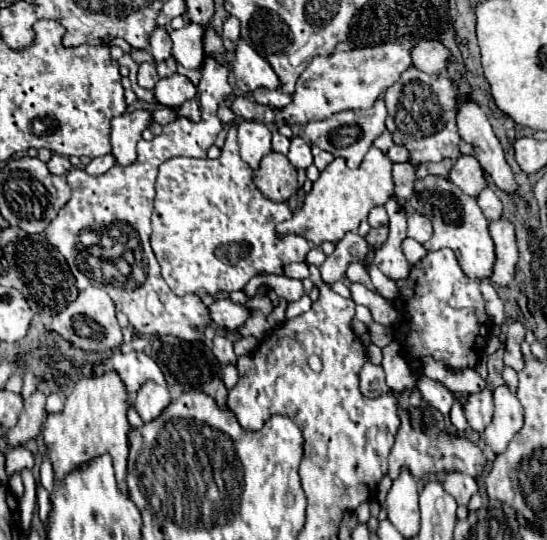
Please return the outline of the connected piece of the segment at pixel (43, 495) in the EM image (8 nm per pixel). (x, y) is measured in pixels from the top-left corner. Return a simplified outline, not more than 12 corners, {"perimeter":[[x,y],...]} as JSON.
{"perimeter":[[37,485],[39,517],[45,523],[51,509],[49,491]]}

